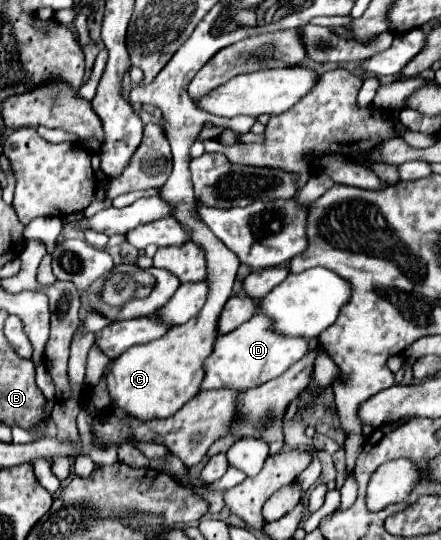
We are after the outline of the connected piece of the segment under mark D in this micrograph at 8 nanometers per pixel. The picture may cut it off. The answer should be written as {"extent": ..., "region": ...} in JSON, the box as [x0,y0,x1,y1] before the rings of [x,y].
{"extent":[200,314,306,390],"region":[[[262,314],[252,316],[240,328],[218,336],[214,342],[212,354],[204,360],[204,380],[200,390],[248,390],[256,388],[280,374],[284,374],[294,362],[298,362],[306,354],[306,338],[288,338],[282,334],[274,334],[270,330],[272,322]]]}

